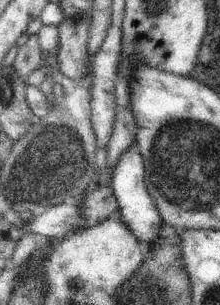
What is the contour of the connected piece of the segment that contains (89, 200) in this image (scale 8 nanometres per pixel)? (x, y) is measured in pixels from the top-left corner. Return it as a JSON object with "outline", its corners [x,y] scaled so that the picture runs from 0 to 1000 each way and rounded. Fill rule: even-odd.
{"outline":[[[432,607],[368,669],[400,748],[482,728],[509,698],[550,685],[545,659],[514,610],[473,616]]]}

